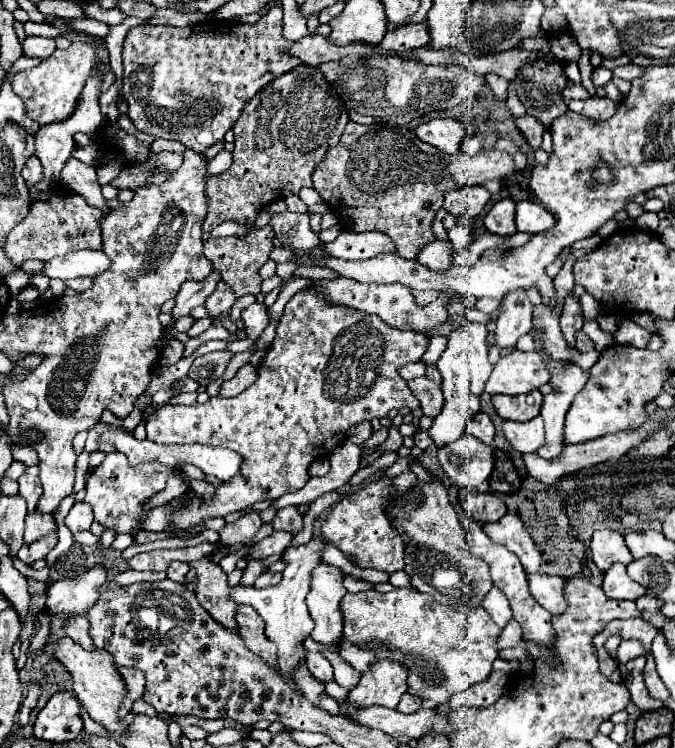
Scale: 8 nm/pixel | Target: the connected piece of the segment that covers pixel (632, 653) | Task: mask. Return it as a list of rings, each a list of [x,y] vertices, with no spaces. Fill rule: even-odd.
[[[636,640],[622,642],[622,644],[620,644],[620,650],[618,650],[618,654],[620,654],[620,662],[624,664],[624,662],[628,662],[628,660],[632,660],[632,658],[638,658],[638,656],[642,656],[642,644],[638,644]]]

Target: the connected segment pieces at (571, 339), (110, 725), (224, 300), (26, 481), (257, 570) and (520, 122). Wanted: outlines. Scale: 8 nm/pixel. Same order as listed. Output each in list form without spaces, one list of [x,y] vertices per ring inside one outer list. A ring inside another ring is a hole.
[[[570,294],[564,300],[564,312],[562,312],[562,318],[560,318],[562,336],[564,336],[564,340],[568,342],[570,348],[574,348],[574,344],[576,344],[576,332],[582,330],[582,324],[584,324],[584,318],[582,318],[582,312],[580,312],[578,298],[574,298]]]
[[[60,638],[54,644],[52,658],[56,662],[60,662],[70,672],[74,694],[80,700],[80,704],[88,710],[88,716],[94,722],[102,724],[108,732],[122,732],[122,728],[126,728],[126,724],[130,724],[130,720],[134,720],[134,716],[136,716],[134,712],[130,712],[124,720],[118,720],[116,712],[118,712],[120,702],[126,694],[126,686],[122,682],[122,676],[114,668],[114,662],[110,660],[110,656],[106,656],[106,652],[98,652],[98,648],[96,650],[84,650],[72,638]]]
[[[218,284],[218,288],[214,290],[214,294],[204,302],[204,308],[208,310],[210,318],[220,318],[222,326],[230,332],[230,336],[236,334],[236,324],[230,318],[230,308],[236,302],[236,296],[230,292],[230,288],[226,288],[226,284]]]
[[[30,466],[26,468],[26,472],[18,478],[20,484],[20,496],[24,496],[27,503],[27,509],[34,512],[36,504],[38,504],[38,466]]]
[[[250,560],[250,564],[248,564],[248,568],[244,570],[244,574],[242,574],[242,586],[254,586],[254,580],[260,576],[264,572],[264,566],[262,566],[262,562],[258,562],[258,560]]]
[[[520,116],[514,120],[516,128],[520,130],[520,134],[526,138],[526,142],[538,150],[542,144],[542,134],[546,128],[542,128],[542,124],[538,124],[538,120],[534,120],[534,116]]]

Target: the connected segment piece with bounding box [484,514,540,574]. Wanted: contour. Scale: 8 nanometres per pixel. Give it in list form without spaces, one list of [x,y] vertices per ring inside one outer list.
[[[506,514],[498,522],[484,524],[484,532],[488,534],[490,540],[494,540],[496,544],[502,544],[510,552],[514,552],[520,558],[526,574],[538,572],[538,566],[540,566],[540,550],[532,542],[526,526],[522,524],[522,520],[518,516]]]

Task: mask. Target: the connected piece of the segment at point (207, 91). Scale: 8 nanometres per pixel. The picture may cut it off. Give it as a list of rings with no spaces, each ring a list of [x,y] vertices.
[[[276,6],[272,8],[264,18],[260,18],[256,24],[238,24],[234,20],[222,22],[222,20],[206,20],[202,24],[194,24],[194,26],[186,26],[186,28],[176,28],[176,26],[136,26],[130,28],[124,44],[122,44],[122,60],[124,60],[124,96],[128,100],[128,116],[134,122],[138,132],[150,134],[154,138],[166,138],[166,140],[174,140],[184,144],[186,148],[202,154],[206,148],[218,144],[224,134],[234,126],[234,122],[238,120],[238,112],[242,112],[242,104],[246,104],[246,100],[250,100],[250,96],[254,96],[262,86],[266,86],[270,80],[290,72],[292,68],[298,66],[298,60],[294,60],[292,56],[282,56],[282,52],[278,52],[278,48],[284,48],[286,42],[282,36],[282,8]]]

